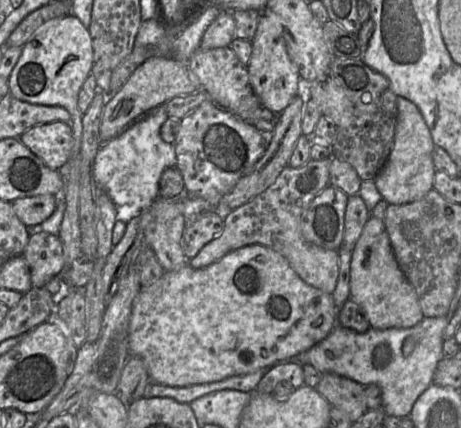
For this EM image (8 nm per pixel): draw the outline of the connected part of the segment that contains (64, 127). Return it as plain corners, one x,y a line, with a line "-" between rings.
62,121
33,126
18,139
54,170
70,159
74,144
72,126

